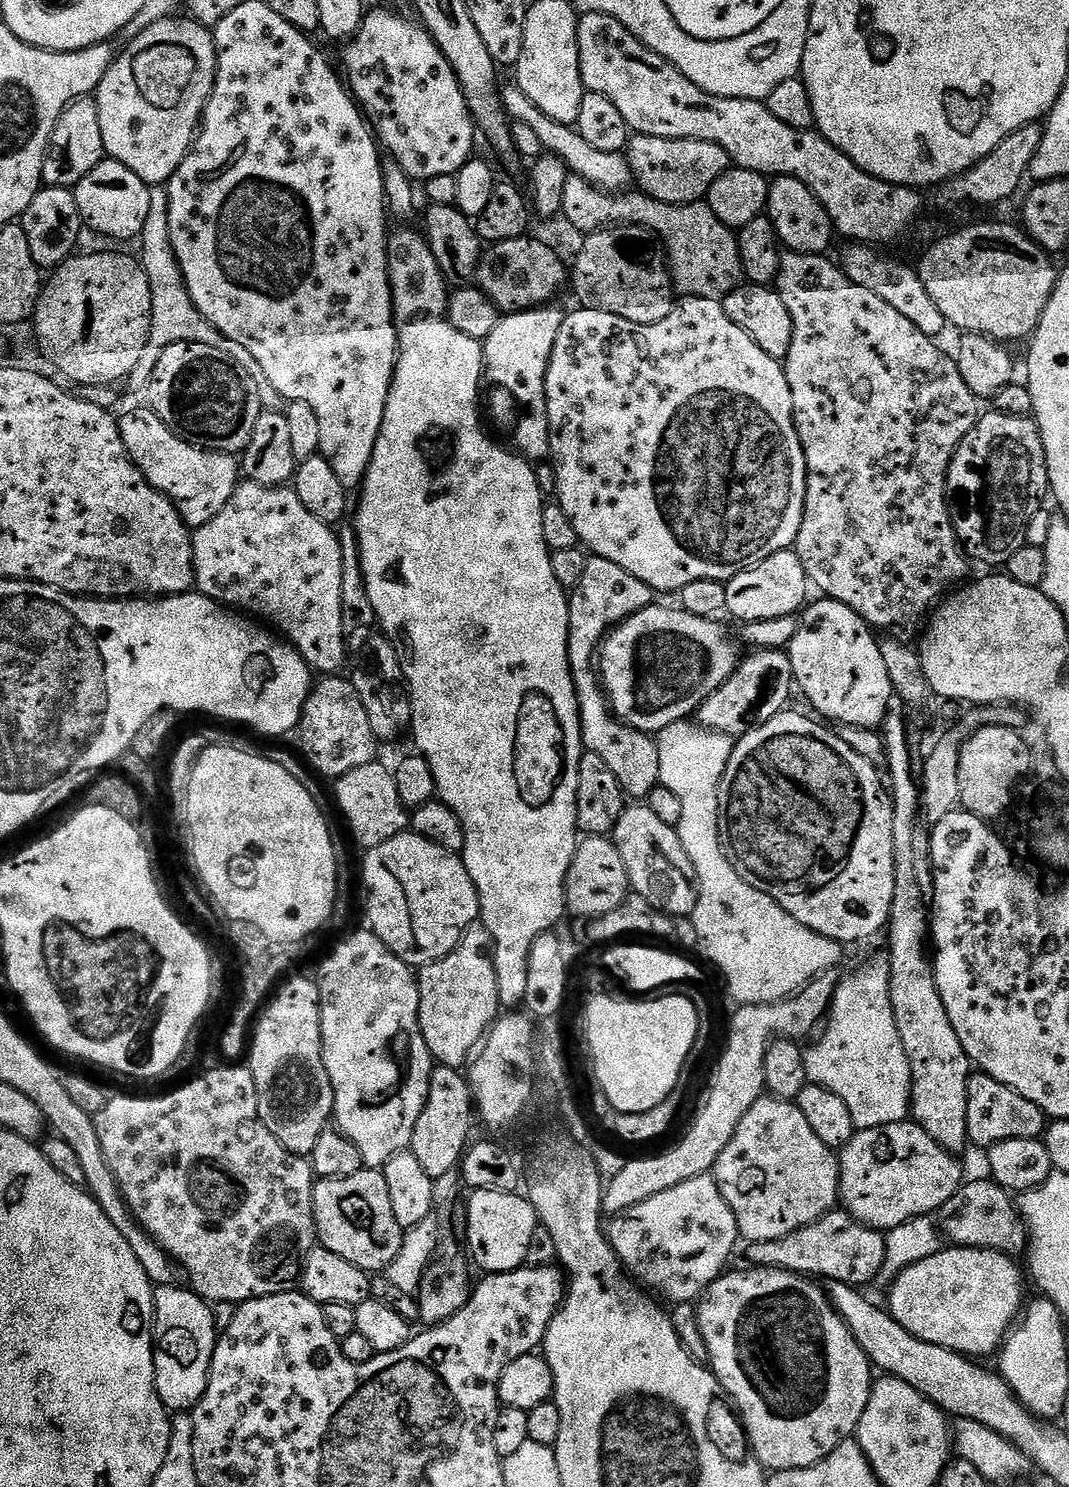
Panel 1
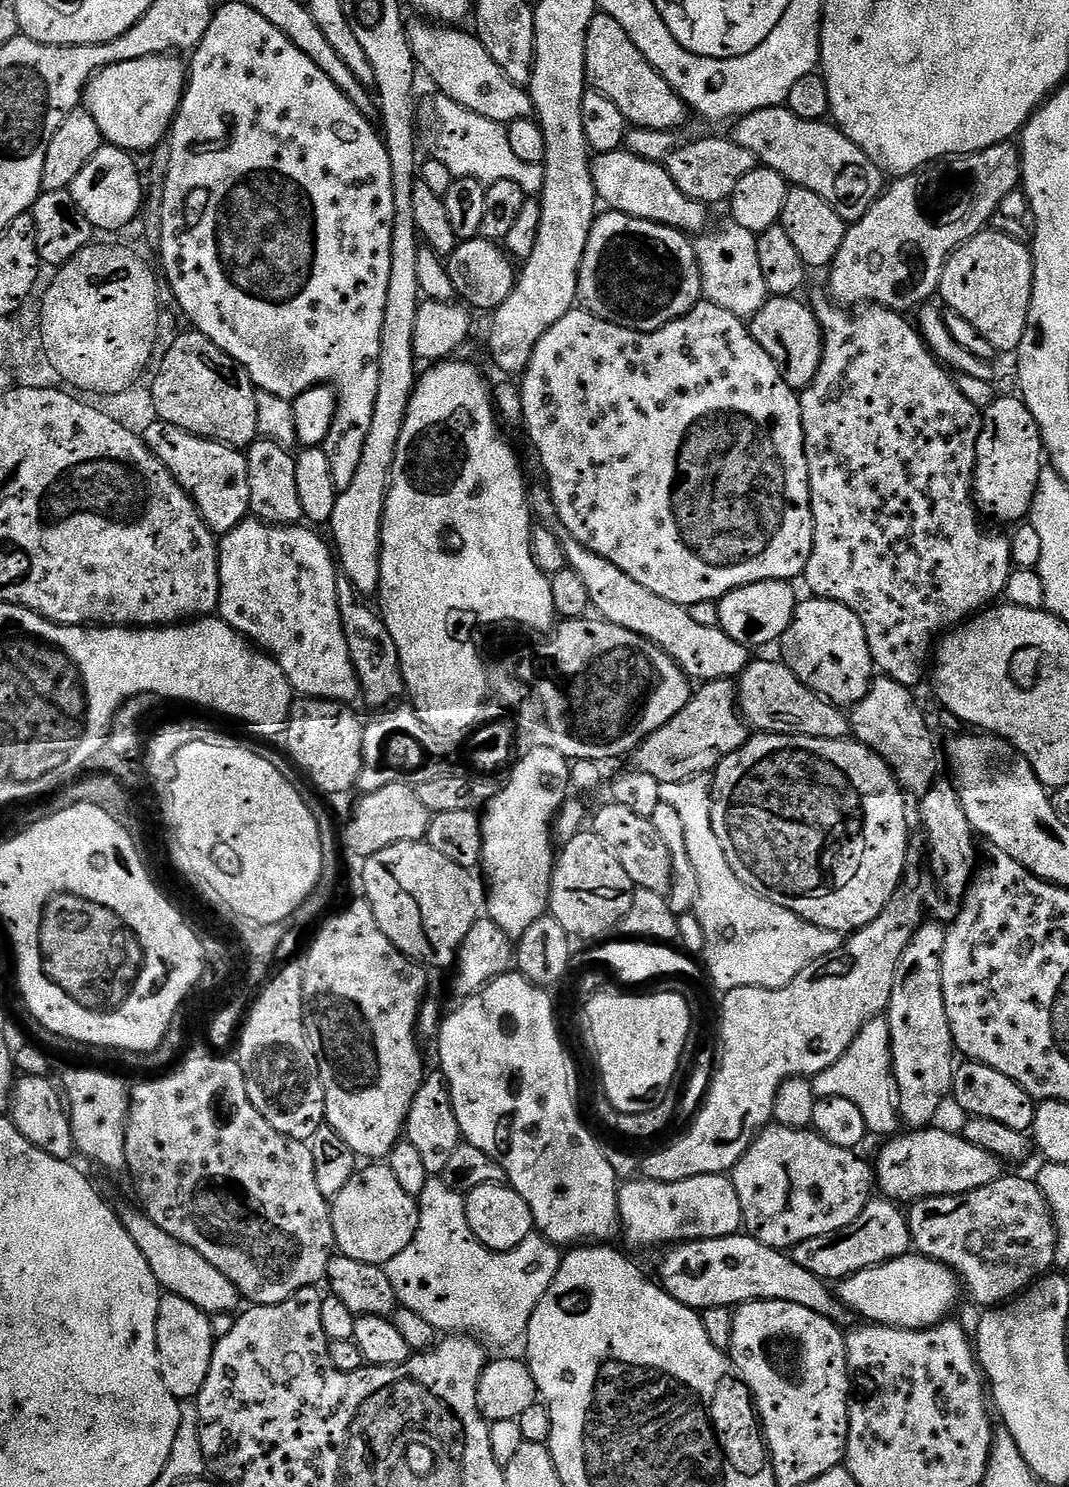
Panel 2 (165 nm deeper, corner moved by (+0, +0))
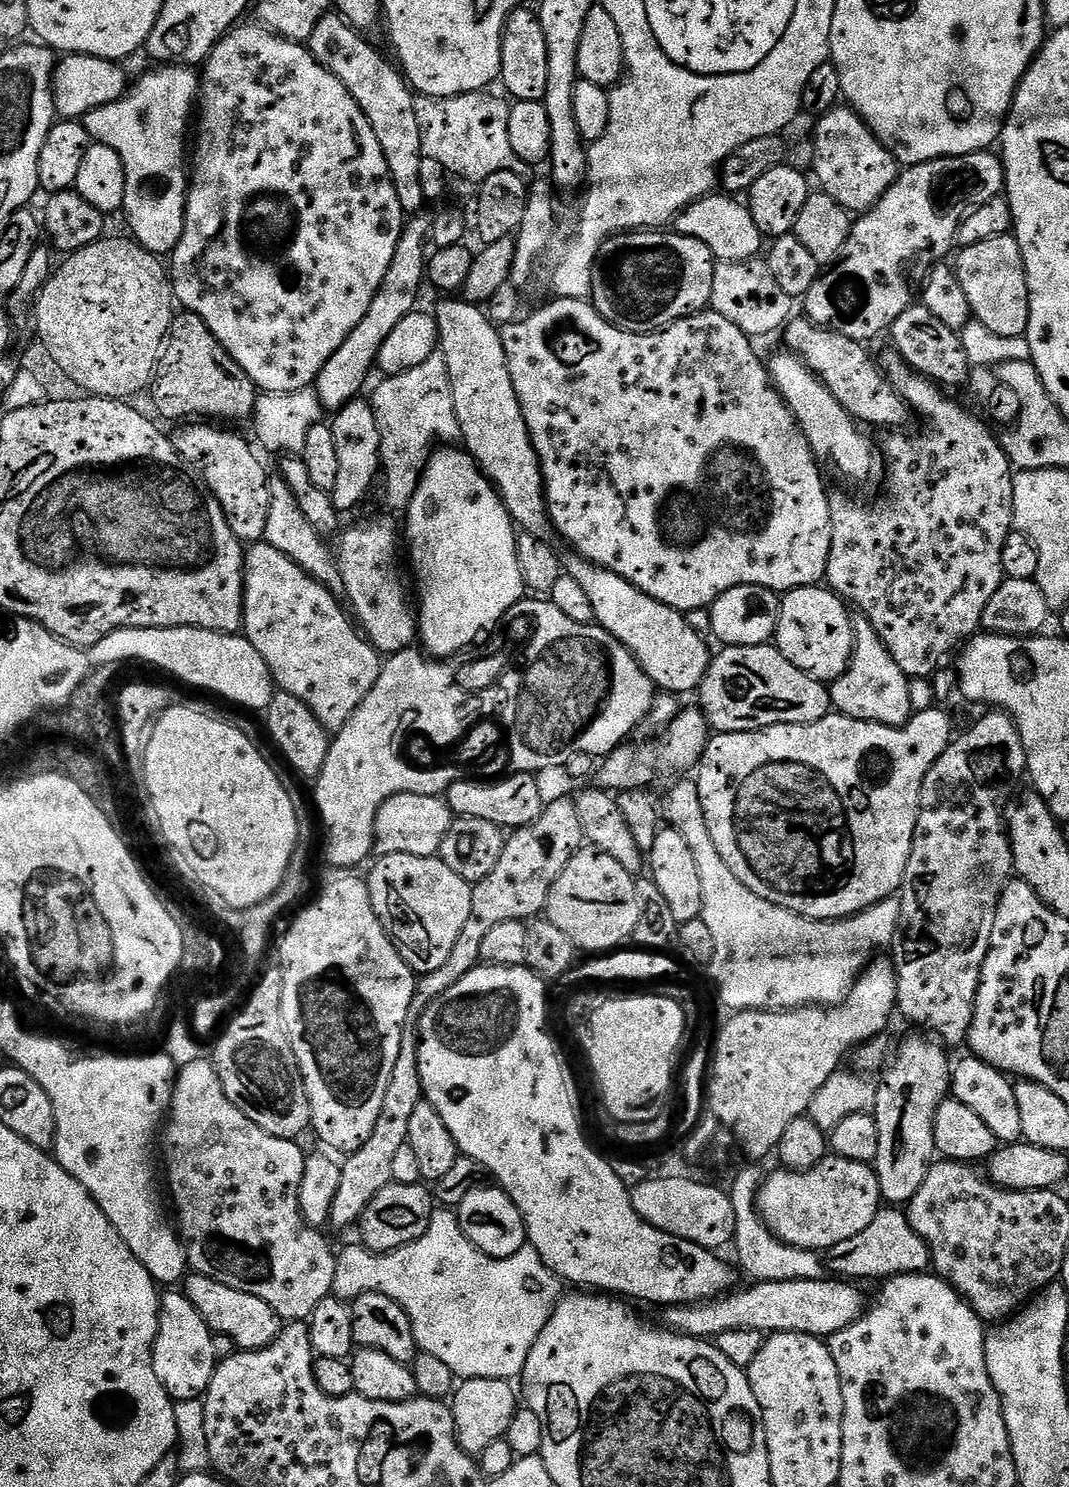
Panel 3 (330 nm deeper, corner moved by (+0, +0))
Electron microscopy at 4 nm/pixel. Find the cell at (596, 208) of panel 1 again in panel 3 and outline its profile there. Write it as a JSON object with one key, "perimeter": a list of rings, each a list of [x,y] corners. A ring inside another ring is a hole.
{"perimeter":[[[763,259],[725,260],[717,263],[714,270],[711,311],[730,318],[747,336],[759,338],[759,336],[768,336],[771,332],[779,333],[788,321],[793,319],[792,304],[794,304],[793,297],[788,296],[786,290],[782,290],[782,286],[778,286],[778,282],[774,282],[774,274],[770,274],[767,263]]]}

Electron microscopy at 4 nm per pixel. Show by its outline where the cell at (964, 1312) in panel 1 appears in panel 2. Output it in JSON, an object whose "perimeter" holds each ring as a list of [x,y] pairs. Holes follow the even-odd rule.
{"perimeter":[[[919,1254],[899,1256],[885,1264],[855,1272],[838,1284],[840,1304],[857,1317],[865,1316],[869,1325],[885,1328],[919,1330],[943,1324],[951,1317],[948,1315],[959,1296],[962,1296],[962,1285],[956,1273],[945,1264]]]}

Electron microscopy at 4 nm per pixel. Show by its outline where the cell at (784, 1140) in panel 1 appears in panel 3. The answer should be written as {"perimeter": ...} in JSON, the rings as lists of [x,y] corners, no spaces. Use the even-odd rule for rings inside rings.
{"perimeter":[[[835,1154],[829,1155],[810,1172],[779,1170],[771,1173],[756,1196],[756,1204],[761,1218],[777,1239],[792,1247],[813,1250],[827,1250],[838,1246],[838,1242],[846,1242],[846,1238],[854,1238],[854,1234],[862,1234],[862,1230],[866,1230],[866,1226],[870,1226],[870,1222],[874,1222],[882,1210],[875,1167]]]}

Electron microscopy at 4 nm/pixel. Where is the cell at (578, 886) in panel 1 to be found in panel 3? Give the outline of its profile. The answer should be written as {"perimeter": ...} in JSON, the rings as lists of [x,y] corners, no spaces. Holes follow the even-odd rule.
{"perimeter":[[[581,850],[573,856],[572,861],[564,867],[562,874],[554,882],[554,886],[550,890],[546,918],[551,924],[558,926],[558,930],[565,932],[566,938],[570,938],[570,942],[574,942],[577,949],[584,951],[585,948],[588,951],[585,953],[588,954],[611,953],[623,945],[620,944],[623,940],[631,941],[634,926],[638,926],[636,886],[637,881],[634,879],[633,873],[618,866],[618,862],[614,862],[614,858],[610,858],[610,854],[595,850]]]}

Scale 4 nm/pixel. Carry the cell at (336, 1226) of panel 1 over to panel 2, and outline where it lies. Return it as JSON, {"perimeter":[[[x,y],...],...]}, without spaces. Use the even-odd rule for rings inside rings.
{"perimeter":[[[372,1162],[367,1166],[369,1168],[361,1167],[353,1174],[342,1194],[331,1197],[334,1238],[339,1255],[354,1258],[354,1262],[383,1266],[410,1246],[418,1230],[420,1205],[417,1197],[402,1190],[387,1162]]]}

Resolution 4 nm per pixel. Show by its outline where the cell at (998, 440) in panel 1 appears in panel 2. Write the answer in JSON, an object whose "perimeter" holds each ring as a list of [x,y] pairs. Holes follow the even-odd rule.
{"perimeter":[[[1016,394],[1003,396],[995,399],[993,404],[982,412],[972,494],[981,517],[989,516],[1000,524],[1015,525],[1032,511],[1046,453],[1038,422],[1024,405],[1023,399]]]}

